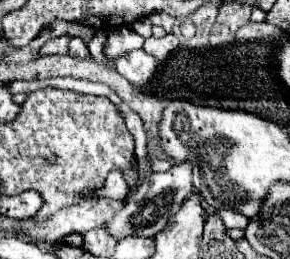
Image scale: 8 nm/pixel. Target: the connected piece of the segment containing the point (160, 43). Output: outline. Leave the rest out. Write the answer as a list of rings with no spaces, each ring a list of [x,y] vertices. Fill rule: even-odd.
[[[166,34],[164,38],[148,38],[146,44],[144,44],[144,52],[158,58],[158,60],[164,60],[172,50],[178,48],[178,38],[174,34]]]

